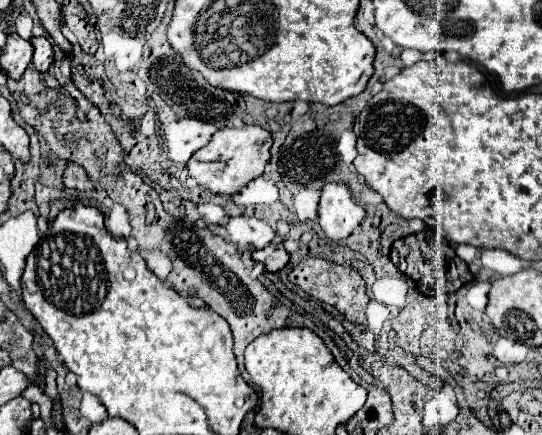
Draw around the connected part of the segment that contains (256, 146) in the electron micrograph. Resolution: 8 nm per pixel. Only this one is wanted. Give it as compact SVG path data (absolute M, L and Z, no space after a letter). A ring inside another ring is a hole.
M261 126L221 128L213 134L211 142L205 148L197 150L191 156L191 160L187 162L189 176L197 178L197 182L203 188L207 188L215 194L227 194L227 196L239 194L251 180L255 180L257 176L263 174L263 168L271 158L271 154L269 154L271 144L273 144L271 134ZM227 184L229 184L229 190L227 190Z

